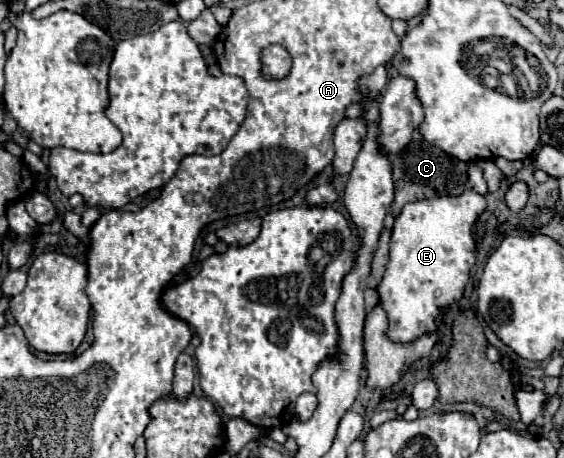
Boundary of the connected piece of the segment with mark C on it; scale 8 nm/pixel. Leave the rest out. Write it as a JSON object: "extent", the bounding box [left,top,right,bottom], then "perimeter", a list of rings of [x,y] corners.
{"extent":[391,141,467,215],"perimeter":[[[411,141],[397,157],[393,157],[393,181],[395,181],[395,201],[391,213],[399,215],[405,203],[429,199],[437,195],[461,195],[467,187],[467,163],[449,157],[445,151],[425,143]]]}

